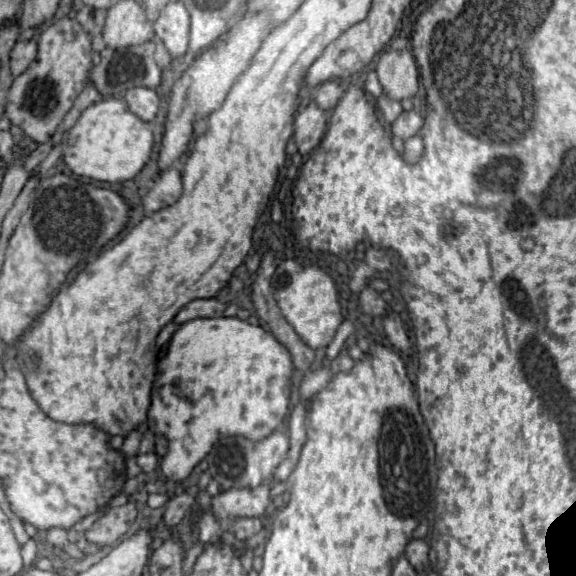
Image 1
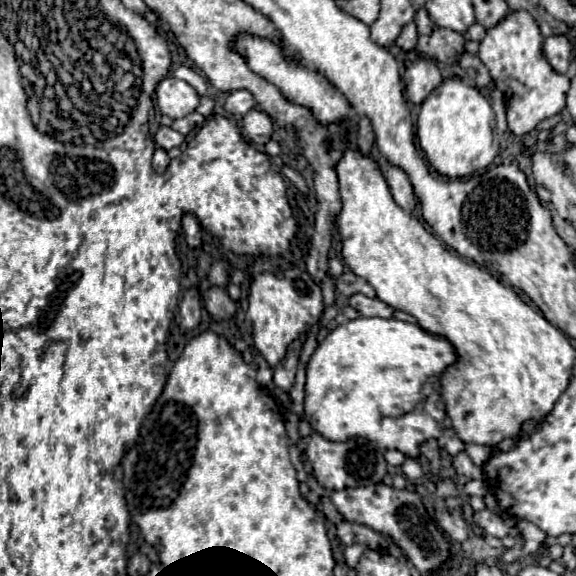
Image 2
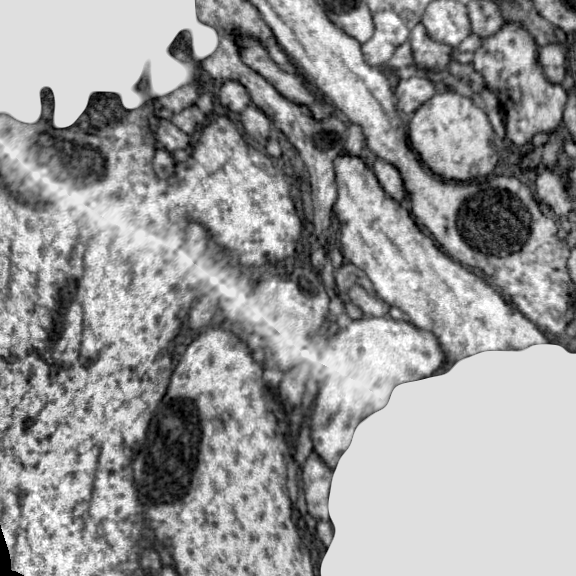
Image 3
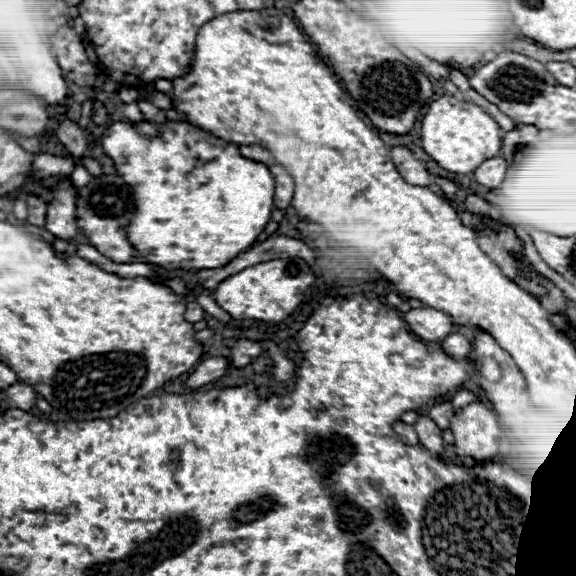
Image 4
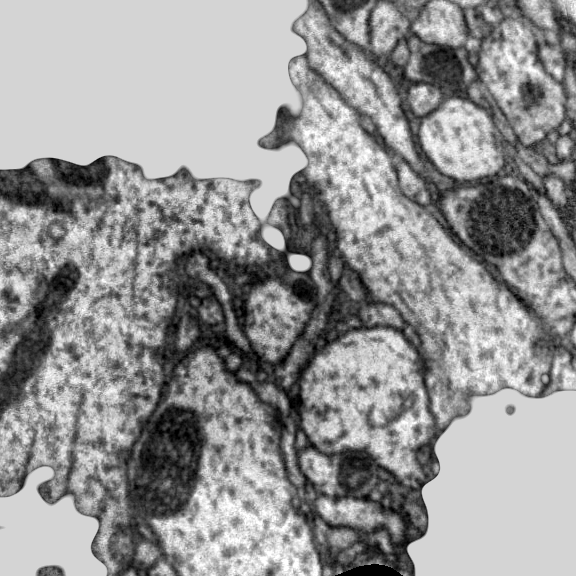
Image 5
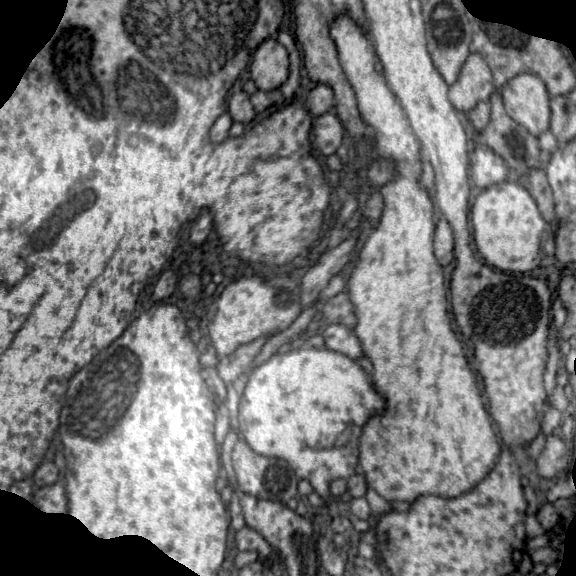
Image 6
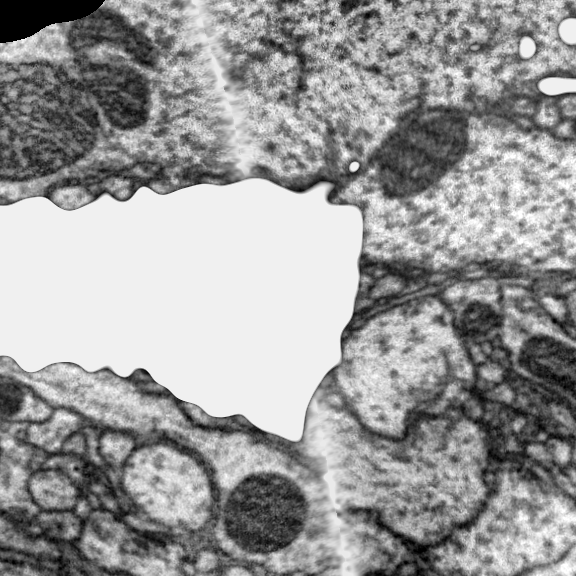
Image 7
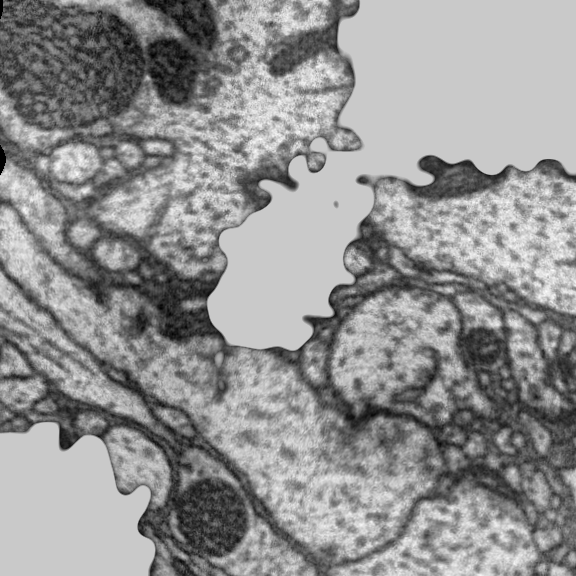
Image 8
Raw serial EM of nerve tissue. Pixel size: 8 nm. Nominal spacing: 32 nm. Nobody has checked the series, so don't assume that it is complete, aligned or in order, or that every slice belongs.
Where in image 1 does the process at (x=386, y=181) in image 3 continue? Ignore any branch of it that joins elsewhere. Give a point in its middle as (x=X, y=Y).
(x=167, y=187)

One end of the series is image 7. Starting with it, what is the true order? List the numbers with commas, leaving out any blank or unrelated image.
7, 3, 2, 6, 8, 5, 1, 4

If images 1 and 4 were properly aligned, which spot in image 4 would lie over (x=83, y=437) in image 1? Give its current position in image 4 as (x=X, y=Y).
(x=176, y=48)

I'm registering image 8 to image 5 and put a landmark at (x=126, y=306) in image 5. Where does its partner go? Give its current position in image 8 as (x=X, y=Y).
(x=310, y=123)

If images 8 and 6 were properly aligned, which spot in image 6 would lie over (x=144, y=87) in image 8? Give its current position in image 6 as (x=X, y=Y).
(x=175, y=80)

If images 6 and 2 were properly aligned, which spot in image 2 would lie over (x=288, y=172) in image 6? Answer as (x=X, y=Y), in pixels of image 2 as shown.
(x=236, y=165)

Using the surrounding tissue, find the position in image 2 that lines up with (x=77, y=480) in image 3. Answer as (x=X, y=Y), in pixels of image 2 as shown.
(x=66, y=482)

